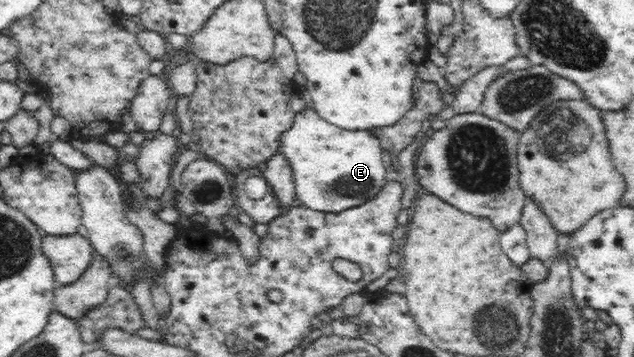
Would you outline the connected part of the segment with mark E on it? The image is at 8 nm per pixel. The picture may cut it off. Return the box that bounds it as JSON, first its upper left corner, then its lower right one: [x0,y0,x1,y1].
[277,108,386,213]

